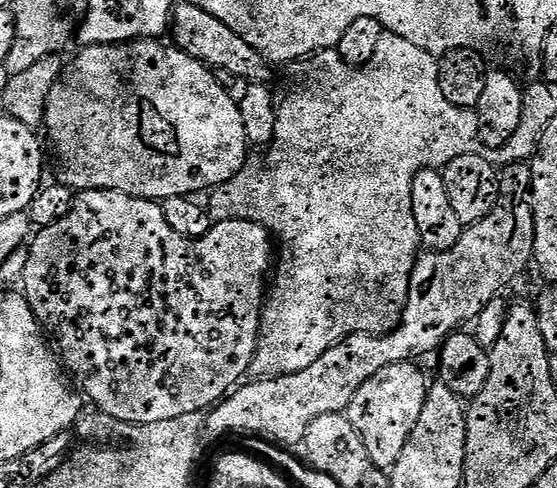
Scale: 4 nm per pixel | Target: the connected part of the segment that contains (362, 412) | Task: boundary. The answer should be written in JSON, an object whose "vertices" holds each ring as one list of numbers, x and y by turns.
{"vertices":[[405,362,378,370,358,386,348,403,346,415,350,426,354,426,362,446,366,446,377,468,391,470,398,462,404,449,406,426,415,424,424,399,428,397,429,385,424,384,423,374,414,365,415,363]]}

